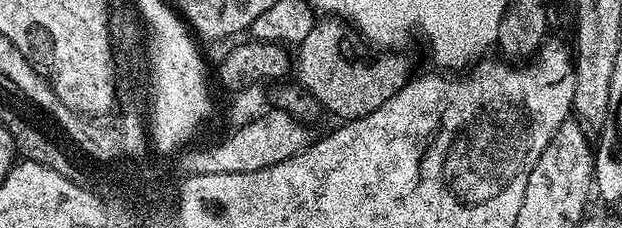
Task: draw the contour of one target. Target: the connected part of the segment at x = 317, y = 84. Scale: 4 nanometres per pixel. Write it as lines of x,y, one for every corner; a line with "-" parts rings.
323,16
311,27
310,34
299,44
295,53
295,77
302,89
318,106
330,109
342,122
354,121
363,115
371,115
375,107
383,107
395,91
403,88
409,79
405,76
405,64
396,58
369,64
362,45
352,42
348,23
340,16

